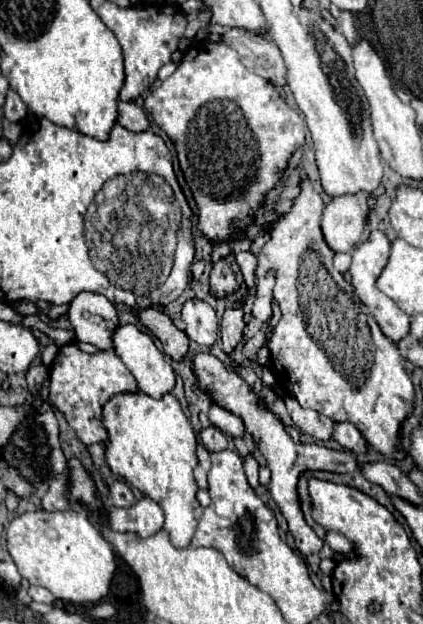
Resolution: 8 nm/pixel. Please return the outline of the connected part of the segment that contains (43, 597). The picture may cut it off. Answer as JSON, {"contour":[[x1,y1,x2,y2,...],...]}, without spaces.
{"contour":[[31,586,27,592,29,592,33,602,43,602,43,604,53,604,55,602,55,596,49,590,41,588,41,586]]}

